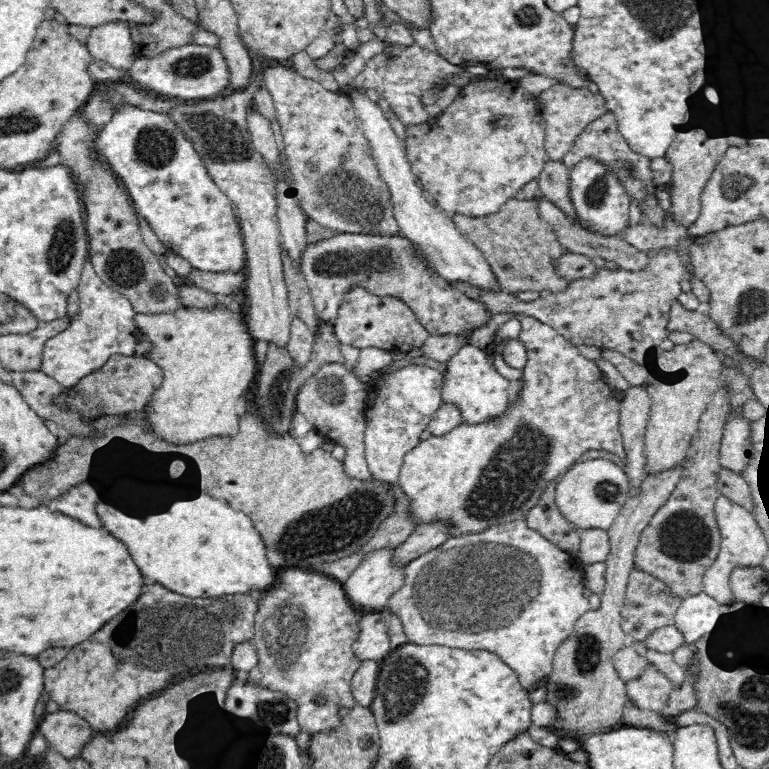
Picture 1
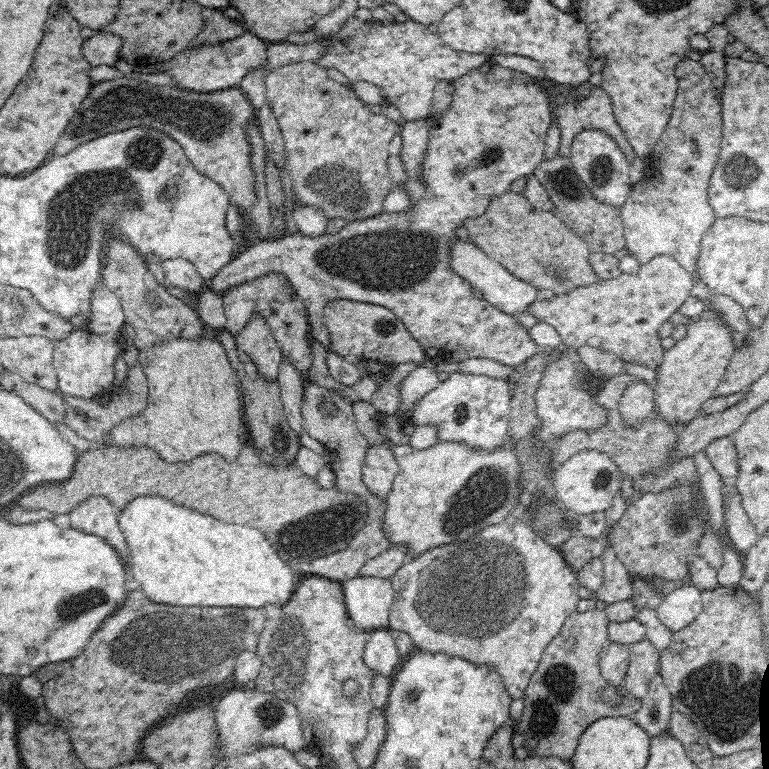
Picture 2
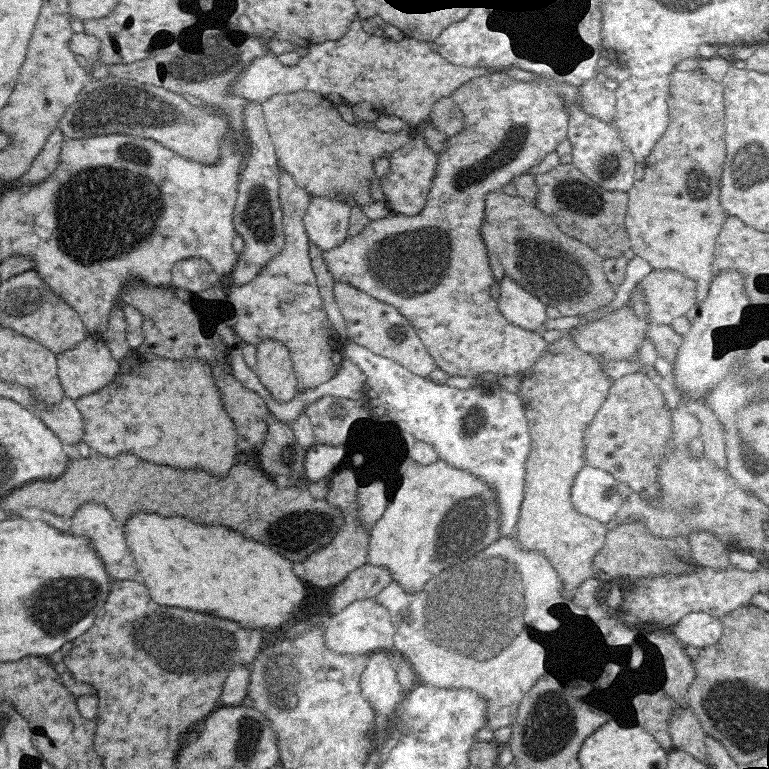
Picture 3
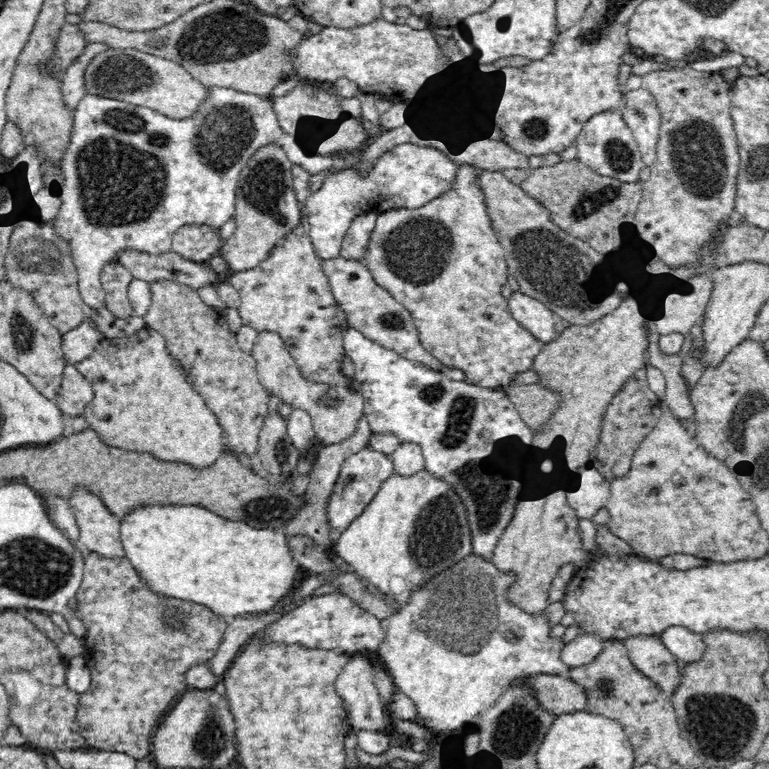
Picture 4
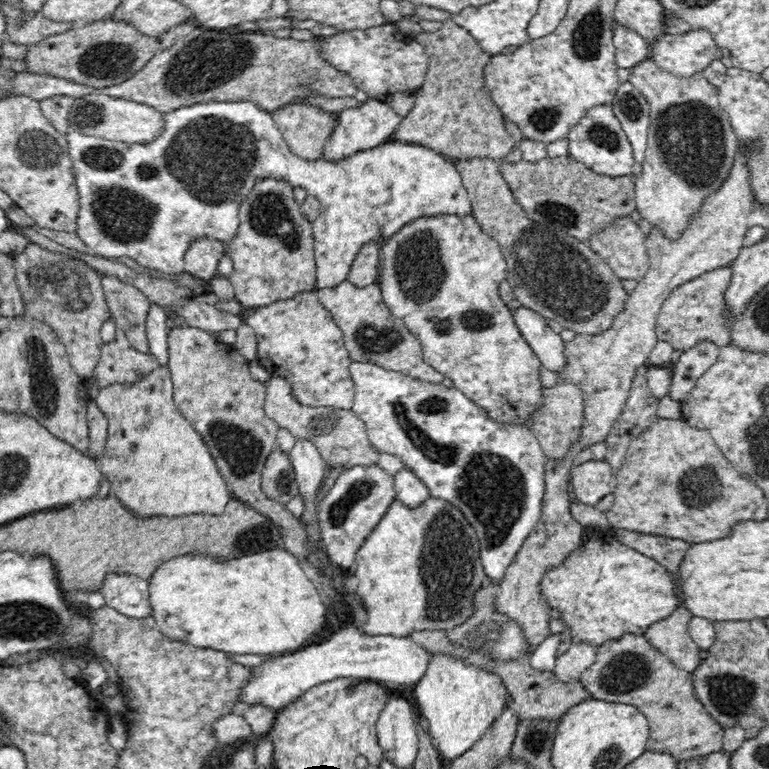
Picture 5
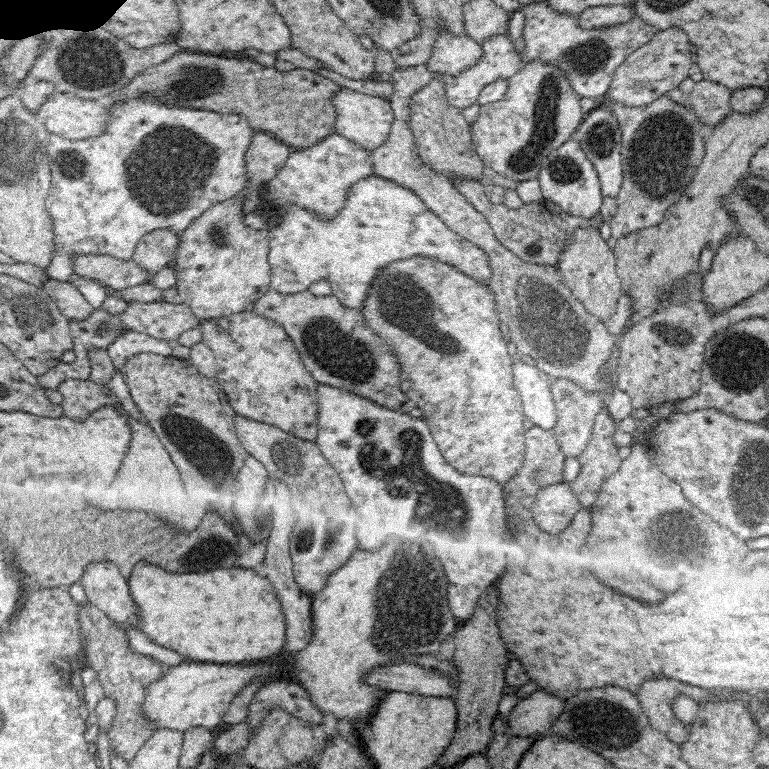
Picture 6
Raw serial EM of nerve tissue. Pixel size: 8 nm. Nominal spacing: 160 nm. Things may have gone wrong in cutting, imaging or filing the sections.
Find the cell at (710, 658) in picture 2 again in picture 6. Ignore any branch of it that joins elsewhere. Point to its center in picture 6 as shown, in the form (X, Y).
(720, 744)

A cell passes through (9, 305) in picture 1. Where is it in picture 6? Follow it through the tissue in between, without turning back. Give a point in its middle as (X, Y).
(23, 318)

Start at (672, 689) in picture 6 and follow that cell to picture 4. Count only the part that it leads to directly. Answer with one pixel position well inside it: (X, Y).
(650, 655)

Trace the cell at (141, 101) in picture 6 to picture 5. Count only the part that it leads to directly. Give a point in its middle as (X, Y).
(141, 197)

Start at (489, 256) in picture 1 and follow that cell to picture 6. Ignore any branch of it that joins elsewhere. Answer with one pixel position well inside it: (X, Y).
(544, 317)

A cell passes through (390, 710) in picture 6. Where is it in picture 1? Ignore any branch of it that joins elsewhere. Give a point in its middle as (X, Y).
(508, 591)

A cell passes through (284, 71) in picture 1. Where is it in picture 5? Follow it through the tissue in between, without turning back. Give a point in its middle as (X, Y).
(306, 129)

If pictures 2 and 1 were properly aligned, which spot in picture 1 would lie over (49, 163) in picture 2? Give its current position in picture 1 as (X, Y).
(49, 160)

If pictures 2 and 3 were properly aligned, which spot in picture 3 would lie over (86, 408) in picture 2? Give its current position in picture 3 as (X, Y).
(79, 406)

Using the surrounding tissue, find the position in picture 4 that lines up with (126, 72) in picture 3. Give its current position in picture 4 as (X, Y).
(140, 40)

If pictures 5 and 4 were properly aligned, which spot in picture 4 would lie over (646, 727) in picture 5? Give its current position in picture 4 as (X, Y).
(629, 746)

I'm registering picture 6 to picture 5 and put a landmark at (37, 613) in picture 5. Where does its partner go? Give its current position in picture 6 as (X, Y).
(10, 590)

